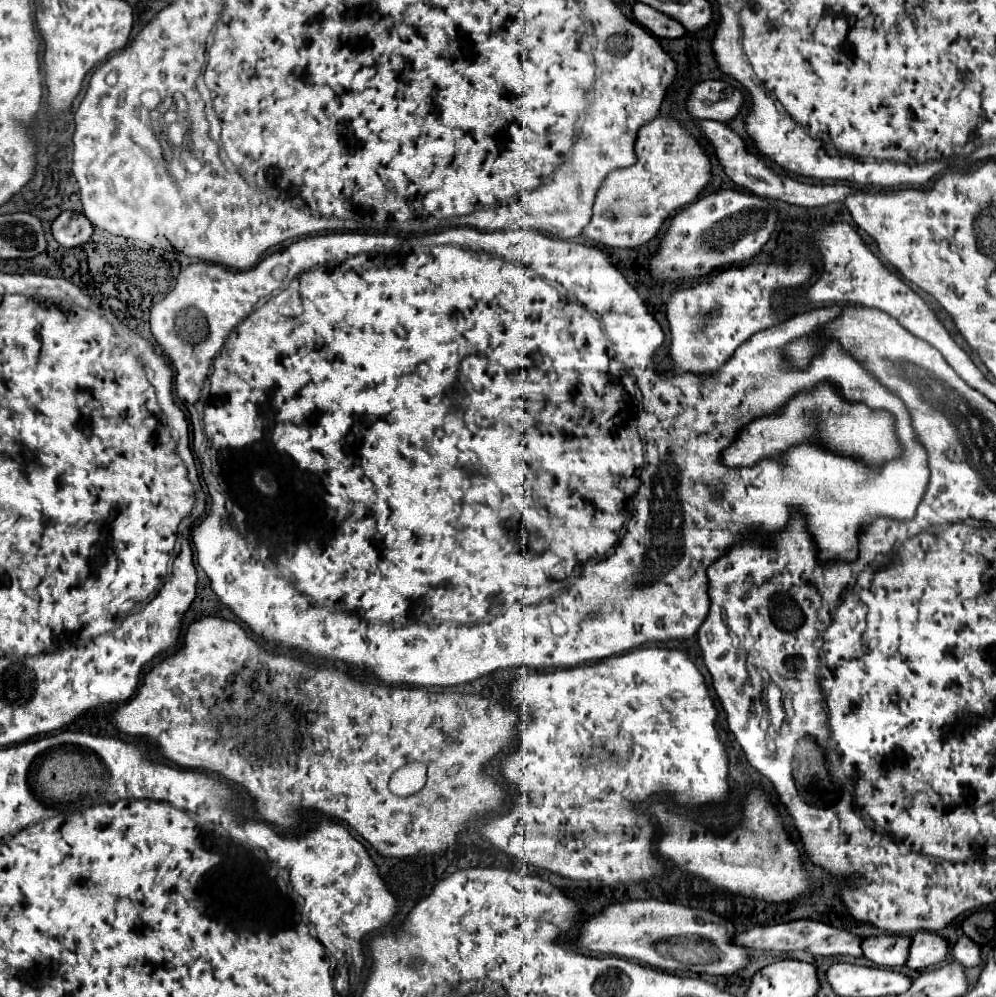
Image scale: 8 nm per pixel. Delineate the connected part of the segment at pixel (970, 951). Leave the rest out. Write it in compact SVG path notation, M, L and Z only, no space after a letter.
M960 936L956 940L956 944L952 946L952 956L958 964L962 964L964 968L972 968L980 964L980 946L976 942L970 942L970 938Z

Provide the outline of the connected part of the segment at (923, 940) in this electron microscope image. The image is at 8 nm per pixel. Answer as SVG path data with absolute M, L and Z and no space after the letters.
M918 932L912 936L906 966L912 970L924 970L924 968L936 966L944 960L946 952L948 952L948 944L944 938L936 934Z

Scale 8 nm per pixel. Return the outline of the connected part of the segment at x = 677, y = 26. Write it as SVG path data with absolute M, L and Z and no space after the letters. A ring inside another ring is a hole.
M634 4L632 14L634 14L634 20L642 28L646 28L650 34L654 34L658 38L674 40L674 38L680 38L680 36L686 34L686 30L684 30L684 26L680 22L674 22L674 18L668 18L662 12L652 10L646 4Z

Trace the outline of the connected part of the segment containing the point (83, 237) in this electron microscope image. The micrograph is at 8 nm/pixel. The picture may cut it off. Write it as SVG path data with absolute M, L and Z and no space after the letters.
M62 212L52 222L52 236L64 248L76 248L92 236L92 224L82 212Z

